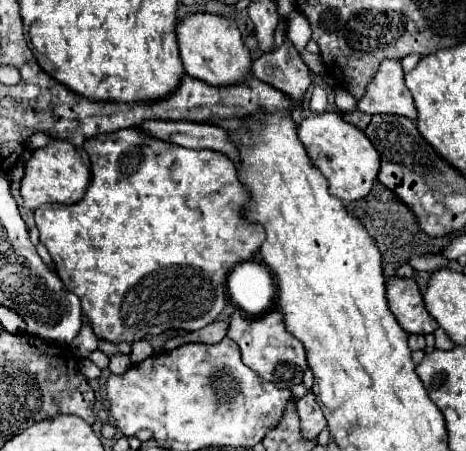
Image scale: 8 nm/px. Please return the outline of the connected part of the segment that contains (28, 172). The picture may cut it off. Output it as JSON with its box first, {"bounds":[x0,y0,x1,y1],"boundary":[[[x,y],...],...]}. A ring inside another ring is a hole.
{"bounds":[21,140,89,210],"boundary":[[[53,140],[45,148],[33,150],[31,158],[25,164],[25,176],[21,180],[21,196],[23,206],[27,210],[37,210],[43,204],[59,202],[59,204],[77,204],[89,186],[89,162],[85,160],[85,152],[71,146],[63,140]]]}

